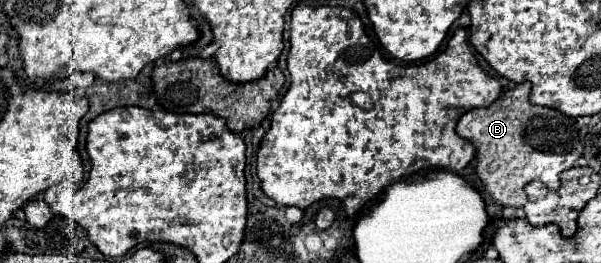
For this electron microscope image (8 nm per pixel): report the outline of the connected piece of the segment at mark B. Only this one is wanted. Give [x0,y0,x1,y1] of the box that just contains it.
[457,81,583,207]

